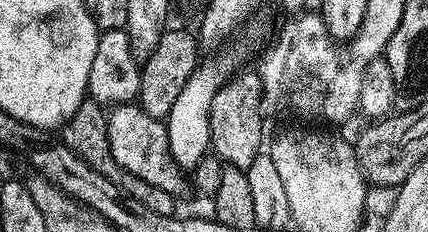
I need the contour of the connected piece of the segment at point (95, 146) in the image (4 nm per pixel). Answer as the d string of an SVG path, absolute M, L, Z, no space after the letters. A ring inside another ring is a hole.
M86 98L85 102L79 105L79 109L75 109L75 113L67 120L65 126L60 128L60 142L66 143L71 150L79 153L79 157L83 157L83 161L87 161L87 165L91 165L91 169L99 169L99 173L103 173L103 177L107 177L115 185L119 185L119 189L128 193L130 199L147 205L147 209L152 209L160 215L174 214L175 197L171 193L167 193L155 185L147 185L147 181L135 177L135 173L127 173L127 169L123 169L123 165L119 165L119 161L115 161L107 135L108 124L109 116L106 108L93 99Z

